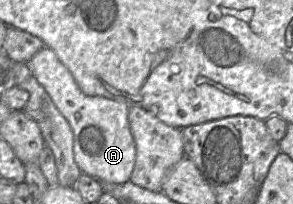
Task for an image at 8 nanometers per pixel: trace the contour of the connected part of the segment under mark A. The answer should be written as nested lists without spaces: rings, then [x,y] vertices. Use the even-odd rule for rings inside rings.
[[[44,46],[28,63],[33,75],[72,129],[74,160],[80,171],[103,185],[122,185],[129,181],[136,158],[135,142],[128,122],[130,106],[84,94],[71,71],[50,47]]]

